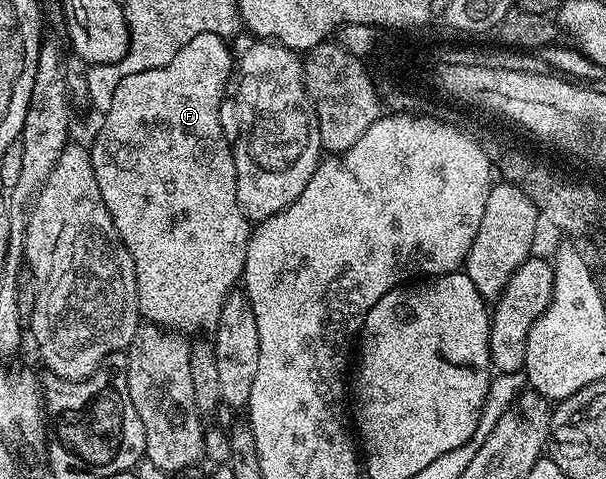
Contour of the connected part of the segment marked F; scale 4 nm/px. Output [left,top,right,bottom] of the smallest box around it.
[88,33,252,334]

